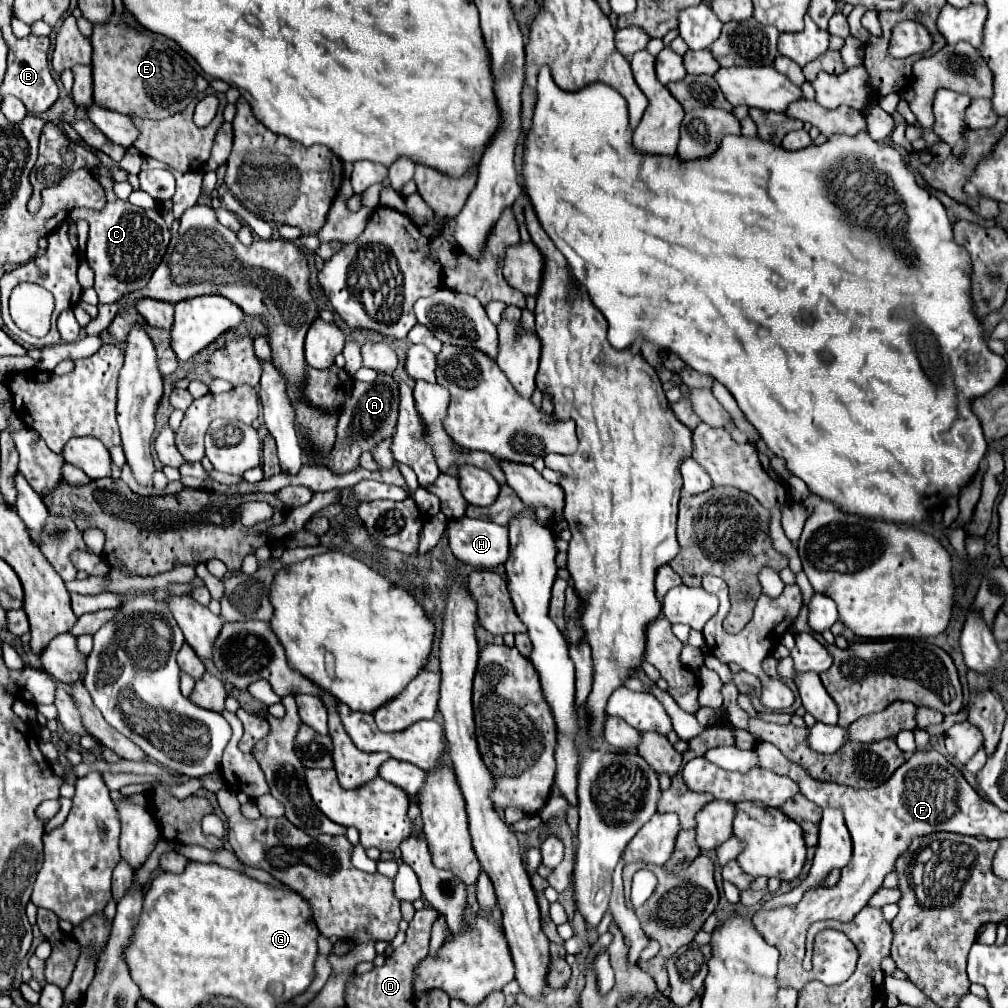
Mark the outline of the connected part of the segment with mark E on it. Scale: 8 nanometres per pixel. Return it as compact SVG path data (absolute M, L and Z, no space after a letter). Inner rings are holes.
M113 12L105 24L97 24L93 28L91 42L95 46L93 50L93 88L95 88L93 100L109 110L115 110L121 114L137 114L141 118L165 118L165 116L185 110L187 104L209 86L209 82L201 76L197 62L185 50L181 50L177 42L159 34L153 34L153 36L139 34L135 28L129 28L117 12Z

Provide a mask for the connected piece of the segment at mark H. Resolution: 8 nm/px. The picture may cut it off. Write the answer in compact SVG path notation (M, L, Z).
M457 518L447 524L449 548L453 556L469 566L493 570L499 564L505 564L509 556L509 532L505 526L473 520L473 518Z

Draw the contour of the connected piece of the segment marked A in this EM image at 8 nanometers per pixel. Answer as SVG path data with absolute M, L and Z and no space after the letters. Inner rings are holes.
M379 374L375 382L353 382L351 398L347 400L347 406L343 406L339 424L337 424L337 440L335 446L327 458L327 468L335 474L351 472L359 466L359 454L371 452L377 442L393 436L395 424L397 424L397 412L399 412L399 386L393 378L387 374Z

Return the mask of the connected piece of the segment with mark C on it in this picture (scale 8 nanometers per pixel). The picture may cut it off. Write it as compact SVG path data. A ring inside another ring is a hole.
M111 176L99 178L103 188L107 190L107 204L103 210L83 210L75 208L71 212L69 222L75 224L79 218L85 218L89 222L89 240L87 240L87 260L91 268L95 270L95 292L99 296L99 304L115 302L127 292L133 292L135 288L147 286L155 266L159 266L167 244L169 244L169 232L163 216L157 210L143 210L129 202L119 200L113 194L113 180Z

